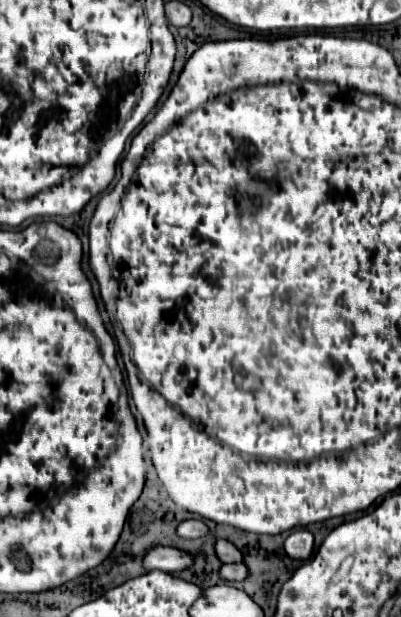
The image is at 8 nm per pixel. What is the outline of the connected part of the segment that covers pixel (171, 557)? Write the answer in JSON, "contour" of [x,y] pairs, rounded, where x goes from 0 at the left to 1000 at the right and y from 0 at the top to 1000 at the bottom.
{"contour":[[[389,885],[359,901],[359,924],[409,924],[409,927],[449,927],[449,921],[469,921],[479,914],[479,901],[424,885]]]}

